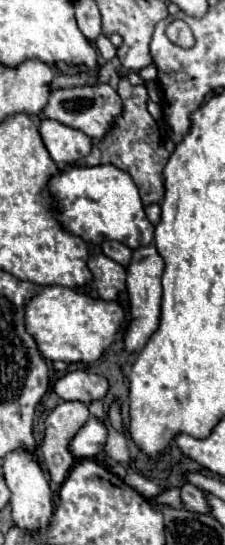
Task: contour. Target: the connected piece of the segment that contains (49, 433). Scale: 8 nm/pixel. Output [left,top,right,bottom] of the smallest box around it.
[40,401,90,485]

